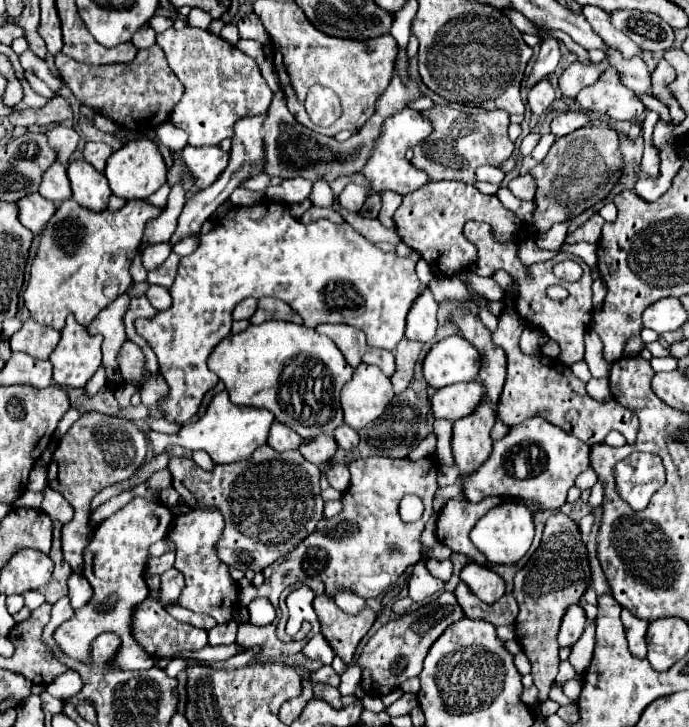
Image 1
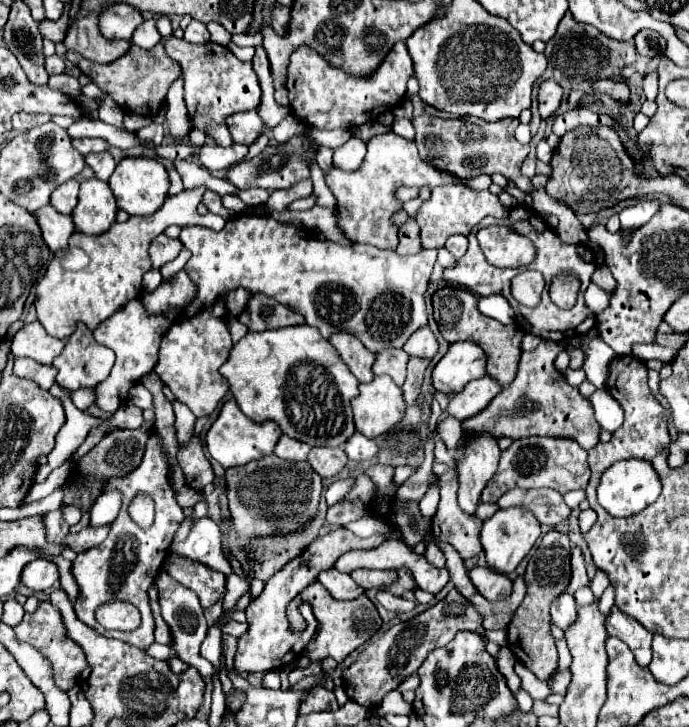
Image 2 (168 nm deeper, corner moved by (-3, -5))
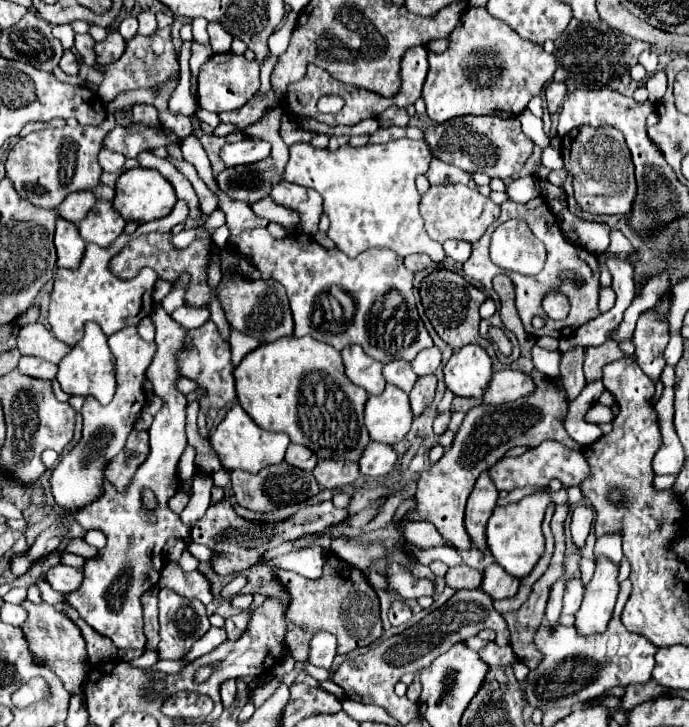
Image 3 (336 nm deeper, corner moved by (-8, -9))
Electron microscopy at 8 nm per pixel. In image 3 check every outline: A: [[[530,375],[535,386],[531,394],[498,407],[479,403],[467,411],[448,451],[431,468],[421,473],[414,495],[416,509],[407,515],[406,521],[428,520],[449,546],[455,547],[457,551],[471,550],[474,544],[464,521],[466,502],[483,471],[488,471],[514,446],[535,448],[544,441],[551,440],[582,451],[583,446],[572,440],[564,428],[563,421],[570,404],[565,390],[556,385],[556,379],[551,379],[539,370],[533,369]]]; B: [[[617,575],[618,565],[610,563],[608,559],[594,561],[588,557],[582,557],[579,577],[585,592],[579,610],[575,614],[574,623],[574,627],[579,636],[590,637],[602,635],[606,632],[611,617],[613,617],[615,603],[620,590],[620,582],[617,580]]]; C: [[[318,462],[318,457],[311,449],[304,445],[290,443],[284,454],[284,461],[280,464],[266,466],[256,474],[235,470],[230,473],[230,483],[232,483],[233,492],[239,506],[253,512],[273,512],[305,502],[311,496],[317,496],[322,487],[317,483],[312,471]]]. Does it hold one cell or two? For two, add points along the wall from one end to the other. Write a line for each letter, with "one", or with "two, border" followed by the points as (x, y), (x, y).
A: one
B: two, border (596, 561), (591, 579), (585, 587)
C: two, border (284, 461), (300, 469), (311, 471)

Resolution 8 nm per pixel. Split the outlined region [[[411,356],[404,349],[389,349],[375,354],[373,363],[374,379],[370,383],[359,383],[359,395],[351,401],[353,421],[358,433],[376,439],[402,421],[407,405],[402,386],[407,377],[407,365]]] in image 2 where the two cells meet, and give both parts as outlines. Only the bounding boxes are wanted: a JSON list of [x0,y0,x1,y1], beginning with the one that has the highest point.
[[373,349,411,387],[351,375,407,439]]

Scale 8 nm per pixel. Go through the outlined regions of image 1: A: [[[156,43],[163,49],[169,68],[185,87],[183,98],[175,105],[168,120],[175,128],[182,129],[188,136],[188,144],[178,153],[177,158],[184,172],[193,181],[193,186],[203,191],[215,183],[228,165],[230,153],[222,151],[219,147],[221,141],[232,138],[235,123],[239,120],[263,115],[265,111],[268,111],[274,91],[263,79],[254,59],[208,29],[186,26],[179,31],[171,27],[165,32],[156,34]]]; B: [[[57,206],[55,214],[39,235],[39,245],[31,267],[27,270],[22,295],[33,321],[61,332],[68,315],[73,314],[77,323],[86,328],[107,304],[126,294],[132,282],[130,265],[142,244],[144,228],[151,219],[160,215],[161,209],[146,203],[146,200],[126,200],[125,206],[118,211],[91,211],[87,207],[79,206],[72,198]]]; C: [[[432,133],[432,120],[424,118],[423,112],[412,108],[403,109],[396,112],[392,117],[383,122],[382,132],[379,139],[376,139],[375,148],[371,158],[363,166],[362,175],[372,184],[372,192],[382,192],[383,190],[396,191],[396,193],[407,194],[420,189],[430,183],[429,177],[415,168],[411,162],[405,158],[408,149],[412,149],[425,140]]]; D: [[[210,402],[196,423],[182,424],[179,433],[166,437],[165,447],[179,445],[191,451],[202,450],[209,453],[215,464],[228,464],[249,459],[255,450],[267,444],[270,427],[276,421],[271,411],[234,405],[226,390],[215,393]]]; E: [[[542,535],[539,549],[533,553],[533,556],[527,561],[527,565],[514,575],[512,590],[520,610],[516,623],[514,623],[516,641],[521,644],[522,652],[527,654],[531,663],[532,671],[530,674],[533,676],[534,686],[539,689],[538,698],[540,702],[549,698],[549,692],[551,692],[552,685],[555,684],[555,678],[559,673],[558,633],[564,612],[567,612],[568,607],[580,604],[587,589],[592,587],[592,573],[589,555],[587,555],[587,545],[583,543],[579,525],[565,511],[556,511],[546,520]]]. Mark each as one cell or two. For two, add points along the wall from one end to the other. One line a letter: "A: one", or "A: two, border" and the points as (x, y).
A: two, border (188, 144), (192, 146), (216, 144), (218, 146)
B: one
C: one
D: one
E: one

